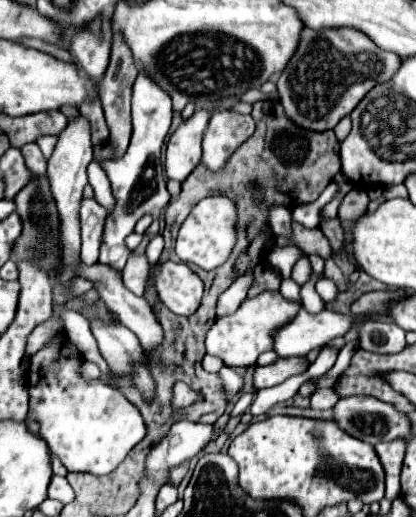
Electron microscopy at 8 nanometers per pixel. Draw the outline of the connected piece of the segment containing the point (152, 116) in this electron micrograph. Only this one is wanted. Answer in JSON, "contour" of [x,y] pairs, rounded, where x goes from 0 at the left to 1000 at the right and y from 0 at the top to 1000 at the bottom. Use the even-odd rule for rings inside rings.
{"contour":[[[337,141],[317,180],[317,269],[303,300],[279,311],[231,308],[240,323],[255,331],[279,385],[274,404],[255,420],[245,474],[240,474],[240,505],[274,520],[293,520],[313,497],[313,482],[303,478],[298,462],[313,451],[322,451],[332,424],[351,412],[380,412],[409,389],[409,377],[399,366],[399,342],[385,315],[385,288],[409,250],[409,238],[413,238],[409,188],[385,168],[370,168],[370,161],[361,161],[361,153],[351,153]]]}

